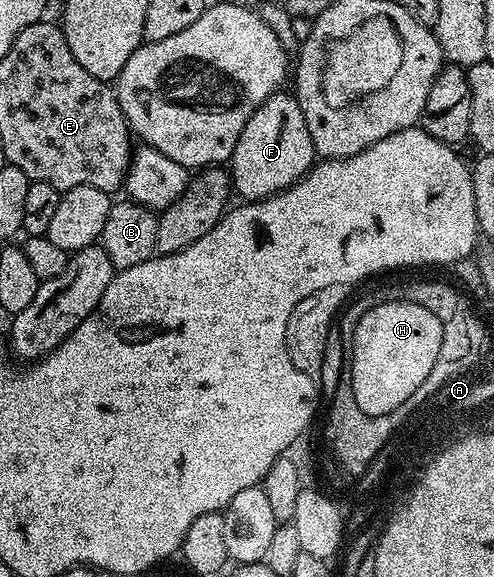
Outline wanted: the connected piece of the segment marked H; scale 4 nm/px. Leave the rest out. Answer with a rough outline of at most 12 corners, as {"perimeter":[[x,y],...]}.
{"perimeter":[[402,297],[364,310],[349,381],[363,412],[413,396],[437,316]]}

